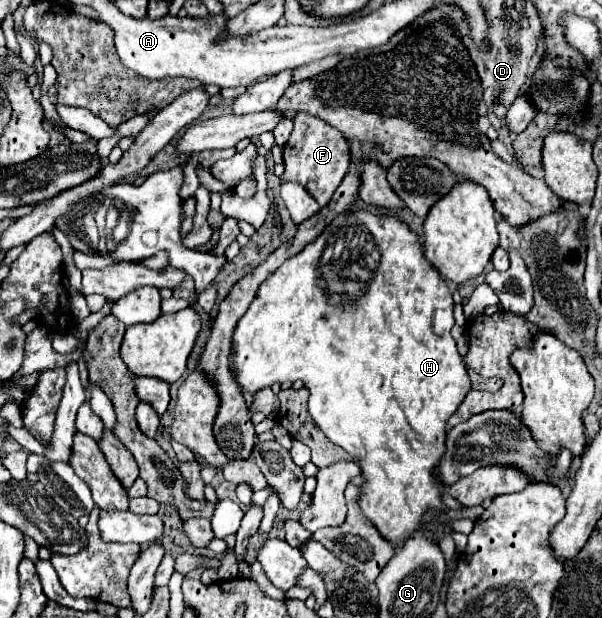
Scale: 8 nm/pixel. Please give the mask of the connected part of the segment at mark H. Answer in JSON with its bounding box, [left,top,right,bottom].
[230,210,472,548]

